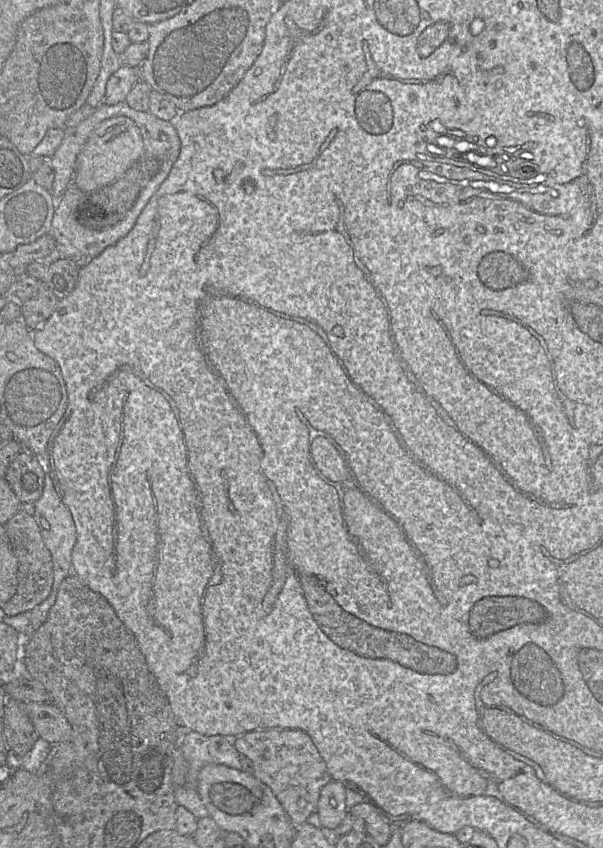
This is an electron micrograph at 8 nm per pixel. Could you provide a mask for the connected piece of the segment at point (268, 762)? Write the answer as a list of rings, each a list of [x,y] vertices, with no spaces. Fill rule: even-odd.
[[[286,728],[255,730],[239,735],[233,745],[240,754],[247,756],[252,761],[252,774],[271,788],[272,793],[296,827],[303,824],[311,813],[317,812],[320,790],[331,780],[331,776],[323,758],[306,732],[300,729]]]

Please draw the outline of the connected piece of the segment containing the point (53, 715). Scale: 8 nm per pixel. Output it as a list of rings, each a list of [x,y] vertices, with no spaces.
[[[25,703],[25,710],[39,738],[50,744],[70,738],[72,734],[70,723],[52,703]]]

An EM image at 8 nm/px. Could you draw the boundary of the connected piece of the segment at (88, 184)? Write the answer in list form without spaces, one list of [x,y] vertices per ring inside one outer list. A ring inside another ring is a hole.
[[[124,116],[106,119],[92,131],[78,154],[74,183],[84,193],[101,189],[123,176],[143,152],[143,139],[134,121]]]

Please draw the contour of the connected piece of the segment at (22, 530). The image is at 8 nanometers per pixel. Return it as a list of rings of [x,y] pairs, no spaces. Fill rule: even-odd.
[[[22,509],[4,524],[11,550],[18,563],[18,586],[16,594],[3,607],[5,616],[16,616],[31,611],[50,594],[53,584],[53,564],[50,552],[41,537],[34,518]]]

